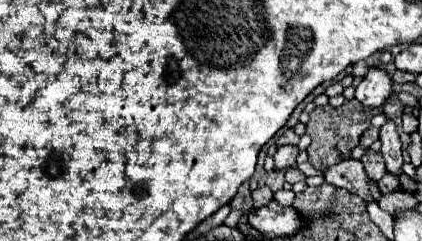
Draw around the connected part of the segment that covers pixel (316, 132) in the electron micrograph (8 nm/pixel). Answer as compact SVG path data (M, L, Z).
M357 99L345 101L341 107L331 107L331 105L323 105L323 107L315 107L309 115L307 121L307 135L311 137L311 145L307 147L309 153L309 163L315 169L325 171L331 165L341 163L343 159L351 157L351 149L359 145L359 135L369 129L369 119L377 113L381 113L383 107L377 109L369 109L363 103L359 103Z

